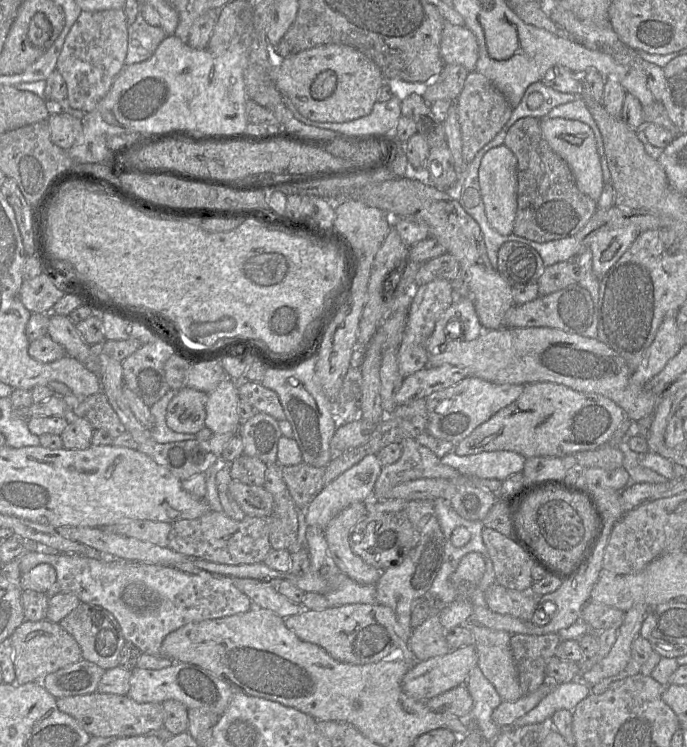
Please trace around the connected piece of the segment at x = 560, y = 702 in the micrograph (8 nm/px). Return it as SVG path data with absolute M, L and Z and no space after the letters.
M579 678L569 683L556 685L540 703L518 718L512 726L502 727L502 731L519 728L529 724L550 722L552 715L558 710L573 711L576 705L590 694L590 686Z

